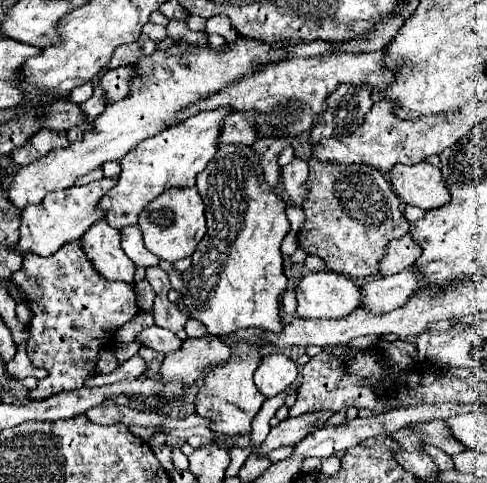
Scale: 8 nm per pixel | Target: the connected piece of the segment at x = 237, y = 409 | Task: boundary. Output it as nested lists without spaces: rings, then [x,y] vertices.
[[[238,343],[232,359],[226,365],[220,365],[206,375],[204,385],[200,387],[198,397],[196,397],[196,413],[216,421],[216,425],[210,425],[210,429],[214,429],[218,433],[228,433],[228,435],[252,431],[250,423],[252,423],[254,415],[260,411],[260,407],[266,399],[256,389],[254,379],[252,379],[260,359],[262,359],[262,355],[260,355],[258,349],[254,349],[246,343]]]

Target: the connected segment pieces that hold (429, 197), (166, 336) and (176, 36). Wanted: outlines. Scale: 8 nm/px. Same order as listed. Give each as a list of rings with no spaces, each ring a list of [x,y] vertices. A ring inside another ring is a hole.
[[[426,161],[416,165],[394,165],[386,177],[394,193],[408,205],[428,211],[448,201],[448,189],[440,169]]]
[[[156,325],[138,333],[136,339],[142,341],[146,347],[150,347],[158,353],[164,353],[164,355],[180,351],[180,347],[182,347],[182,341],[170,329],[162,329],[162,327],[156,327]]]
[[[172,19],[168,25],[166,25],[166,31],[168,31],[168,37],[172,37],[174,41],[188,41],[188,43],[204,43],[204,33],[194,33],[186,27],[184,21],[178,21],[178,19]]]

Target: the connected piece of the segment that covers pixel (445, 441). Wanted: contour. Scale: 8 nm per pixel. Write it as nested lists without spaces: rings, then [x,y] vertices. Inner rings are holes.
[[[436,419],[436,421],[430,421],[430,423],[420,423],[420,425],[412,425],[416,431],[422,431],[426,433],[424,441],[428,445],[434,445],[434,447],[440,447],[442,451],[446,451],[448,455],[458,455],[462,451],[466,451],[466,447],[452,435],[452,431],[448,429],[446,421],[442,419]]]

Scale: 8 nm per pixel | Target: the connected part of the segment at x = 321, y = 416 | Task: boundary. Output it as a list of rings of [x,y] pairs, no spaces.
[[[314,411],[302,417],[290,417],[286,421],[280,421],[278,427],[272,427],[268,437],[264,439],[264,443],[260,443],[258,447],[252,447],[252,453],[258,457],[266,457],[272,449],[284,447],[284,445],[294,445],[296,441],[300,441],[300,437],[306,437],[308,433],[312,433],[316,429],[316,425],[322,425],[332,413],[324,413],[324,411]]]

